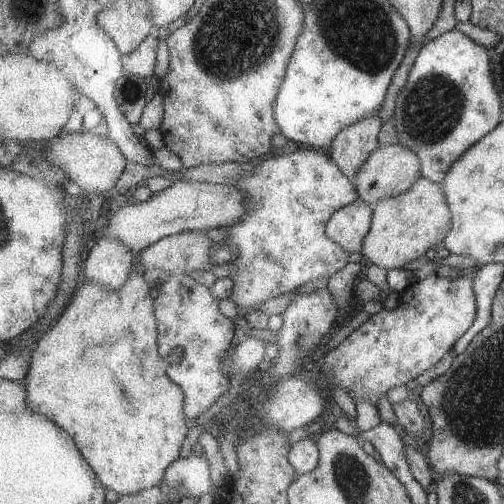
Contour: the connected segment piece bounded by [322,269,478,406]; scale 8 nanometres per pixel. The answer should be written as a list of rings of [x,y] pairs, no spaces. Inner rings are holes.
[[[428,269],[418,280],[399,293],[399,302],[395,309],[383,310],[369,318],[327,354],[322,366],[327,382],[332,381],[331,384],[338,383],[346,388],[354,402],[370,399],[376,406],[375,402],[385,397],[387,390],[403,387],[409,380],[417,378],[423,370],[435,366],[449,351],[454,351],[454,347],[473,326],[478,316],[478,301],[474,287],[475,280],[469,276],[447,279]]]

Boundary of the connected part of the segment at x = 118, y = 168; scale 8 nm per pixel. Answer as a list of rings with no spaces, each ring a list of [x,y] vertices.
[[[92,133],[61,134],[50,142],[46,152],[50,161],[57,164],[66,173],[68,182],[77,183],[85,193],[95,194],[99,198],[115,191],[129,164],[121,148],[113,140]]]

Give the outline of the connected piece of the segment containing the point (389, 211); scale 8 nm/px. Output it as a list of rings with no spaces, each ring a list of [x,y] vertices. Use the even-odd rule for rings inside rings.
[[[428,179],[415,185],[400,196],[381,200],[374,206],[372,230],[364,239],[362,254],[369,263],[387,270],[403,269],[427,250],[442,245],[452,230],[452,211],[448,206],[444,188]]]

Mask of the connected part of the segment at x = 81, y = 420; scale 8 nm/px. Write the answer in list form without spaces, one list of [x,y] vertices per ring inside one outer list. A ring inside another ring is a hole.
[[[135,265],[128,284],[117,293],[109,293],[96,283],[85,282],[66,307],[61,319],[51,326],[36,344],[32,352],[32,362],[29,364],[28,374],[23,379],[23,388],[26,392],[25,402],[29,410],[44,415],[63,430],[69,430],[68,434],[77,442],[77,447],[80,448],[80,452],[89,462],[89,465],[93,466],[93,470],[96,471],[101,483],[119,495],[136,495],[138,492],[153,488],[153,486],[160,487],[169,466],[172,466],[173,462],[176,462],[181,456],[181,447],[187,438],[187,432],[189,432],[189,418],[183,412],[183,406],[185,406],[183,404],[183,400],[185,400],[183,390],[167,376],[167,360],[161,358],[161,354],[159,354],[155,299],[149,296],[149,290],[152,288],[145,282],[142,270],[138,265]]]

